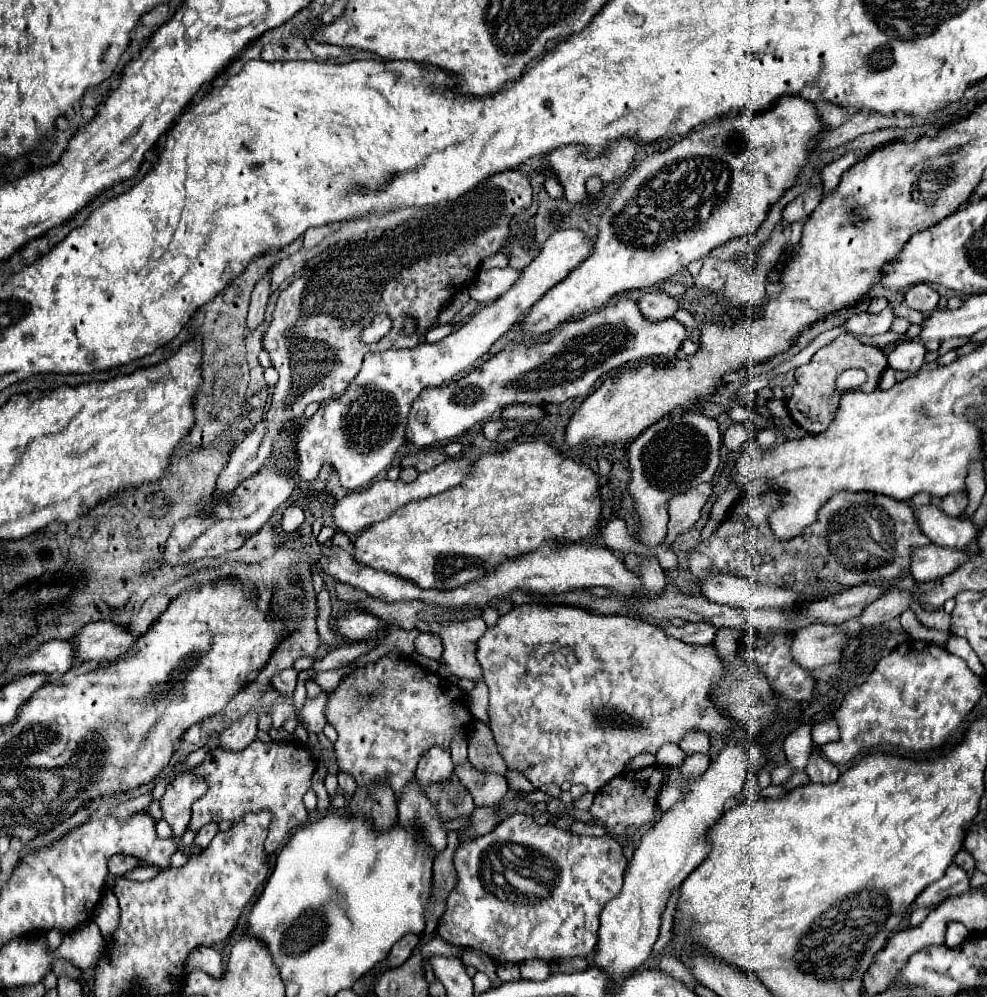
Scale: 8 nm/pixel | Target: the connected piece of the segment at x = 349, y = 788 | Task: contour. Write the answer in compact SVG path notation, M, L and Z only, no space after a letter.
M339 773L339 791L345 799L351 799L353 793L357 791L357 785L355 785L355 779L349 775L349 773Z

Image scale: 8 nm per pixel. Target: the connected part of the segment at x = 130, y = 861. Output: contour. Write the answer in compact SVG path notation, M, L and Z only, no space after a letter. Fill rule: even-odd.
M113 855L107 865L109 865L109 873L113 877L121 877L123 873L127 873L127 871L137 867L137 859L131 857L131 855Z

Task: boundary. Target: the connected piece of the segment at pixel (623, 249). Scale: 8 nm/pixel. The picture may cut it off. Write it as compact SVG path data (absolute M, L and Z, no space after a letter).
M783 97L775 109L757 117L737 115L719 119L711 127L707 125L691 131L671 149L645 157L601 215L593 253L561 283L549 289L535 307L531 307L519 323L521 335L539 337L551 333L561 323L573 321L575 317L607 305L609 299L619 293L647 289L657 281L673 277L681 267L687 267L691 261L705 259L715 247L727 243L729 239L755 233L765 221L771 205L775 205L783 193L797 183L809 161L809 151L813 149L811 143L817 141L825 129L827 127L819 119L815 103L807 103L807 99L799 97Z

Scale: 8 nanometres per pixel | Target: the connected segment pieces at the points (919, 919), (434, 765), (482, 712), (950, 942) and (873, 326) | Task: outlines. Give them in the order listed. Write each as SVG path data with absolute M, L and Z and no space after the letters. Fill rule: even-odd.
M913 905L911 907L911 917L909 917L909 923L911 923L911 927L919 927L923 921L925 921L925 917L929 915L929 907L927 909L923 909L923 907L917 907L917 905Z
M431 747L419 761L415 771L415 781L419 781L421 787L429 787L435 783L443 783L453 775L453 761L449 751L441 747Z
M481 681L469 695L469 709L471 713L481 721L489 723L489 713L487 713L487 685Z
M951 923L949 931L947 931L947 947L959 947L963 943L963 939L967 939L969 929L961 923Z
M885 309L881 313L867 313L867 311L863 311L863 313L851 315L845 323L841 323L841 327L845 331L849 331L849 333L869 337L869 335L879 335L879 333L889 331L893 319L895 319L893 309Z

